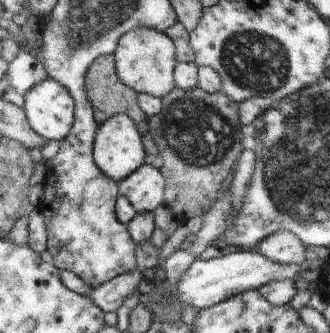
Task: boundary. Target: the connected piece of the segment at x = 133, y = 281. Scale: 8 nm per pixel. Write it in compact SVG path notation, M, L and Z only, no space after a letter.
M137 268L127 274L116 276L115 279L108 280L107 283L100 284L88 297L105 313L115 311L128 296L137 292L143 279L144 272Z

